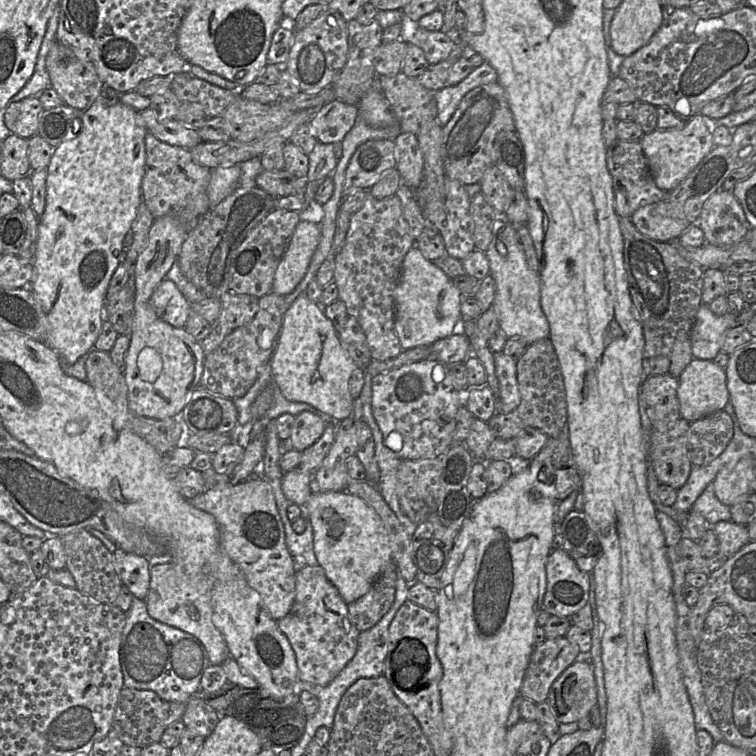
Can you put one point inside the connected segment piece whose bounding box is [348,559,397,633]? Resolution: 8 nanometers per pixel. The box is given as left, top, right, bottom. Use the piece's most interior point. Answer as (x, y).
(364, 613)

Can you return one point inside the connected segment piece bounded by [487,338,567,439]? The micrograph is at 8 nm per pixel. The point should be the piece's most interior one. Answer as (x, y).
(543, 405)

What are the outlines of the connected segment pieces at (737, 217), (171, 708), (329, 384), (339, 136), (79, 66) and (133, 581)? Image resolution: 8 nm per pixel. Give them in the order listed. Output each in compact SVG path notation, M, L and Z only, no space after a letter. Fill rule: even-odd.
M718 190L703 204L697 219L706 243L726 246L743 240L750 225L733 192Z
M124 688L121 690L113 718L113 730L124 745L147 747L160 742L163 732L174 722L180 721L186 703L161 699L150 690Z
M301 293L283 317L282 329L270 360L272 381L283 396L292 402L306 403L336 421L347 418L354 399L349 381L358 367L342 346L337 331L324 314L323 307Z
M335 99L315 110L309 125L318 142L341 143L358 118L358 105Z
M57 40L46 58L46 69L52 87L72 108L86 111L99 98L103 82L90 61L81 60Z
M117 548L112 555L122 585L134 597L145 601L151 578L150 568L152 564L150 560L143 556L125 552L121 548Z

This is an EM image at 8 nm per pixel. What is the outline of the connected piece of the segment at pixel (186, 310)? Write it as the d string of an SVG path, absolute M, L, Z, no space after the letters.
M167 278L155 288L151 304L157 317L175 328L184 328L191 313L191 304L176 284Z

